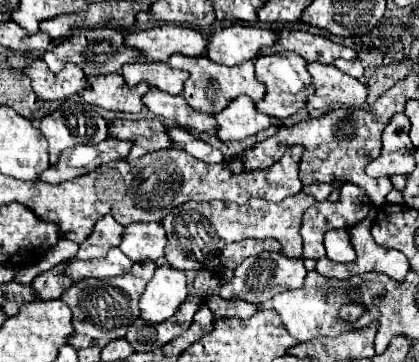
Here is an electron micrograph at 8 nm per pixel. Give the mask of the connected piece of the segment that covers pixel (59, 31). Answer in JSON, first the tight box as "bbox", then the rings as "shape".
{"bbox":[41,17,75,39],"shape":[[[63,17],[49,19],[49,21],[41,23],[41,31],[43,31],[43,33],[49,33],[49,37],[53,37],[53,39],[57,39],[57,37],[67,37],[67,35],[73,35],[73,31],[71,31],[71,29],[75,29],[75,27],[67,25],[67,19],[63,19]]]}

